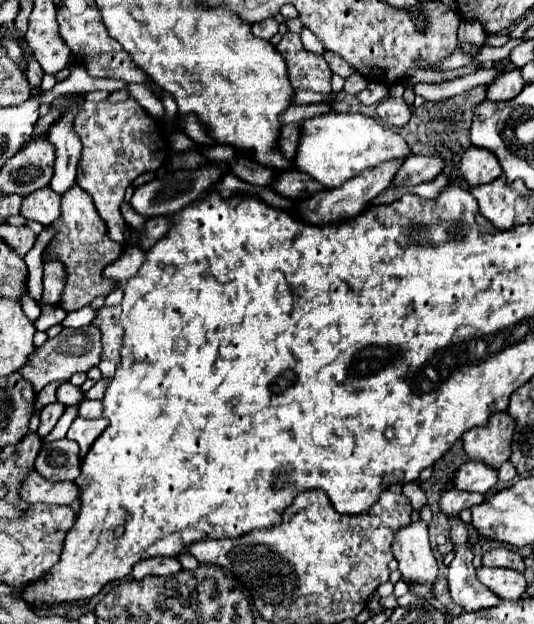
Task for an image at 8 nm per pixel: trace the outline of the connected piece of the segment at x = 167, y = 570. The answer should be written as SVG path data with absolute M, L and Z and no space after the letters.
M149 557L133 567L131 577L143 579L147 575L173 575L177 571L181 571L181 563L175 557Z

